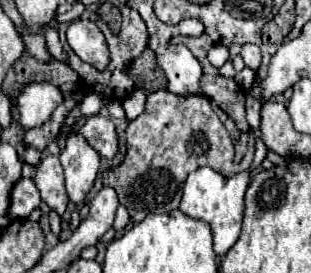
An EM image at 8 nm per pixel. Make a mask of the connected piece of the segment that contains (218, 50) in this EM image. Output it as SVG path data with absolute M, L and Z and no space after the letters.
M215 44L215 46L209 50L209 62L211 62L215 68L221 68L227 60L229 60L229 48L227 48L227 46Z

